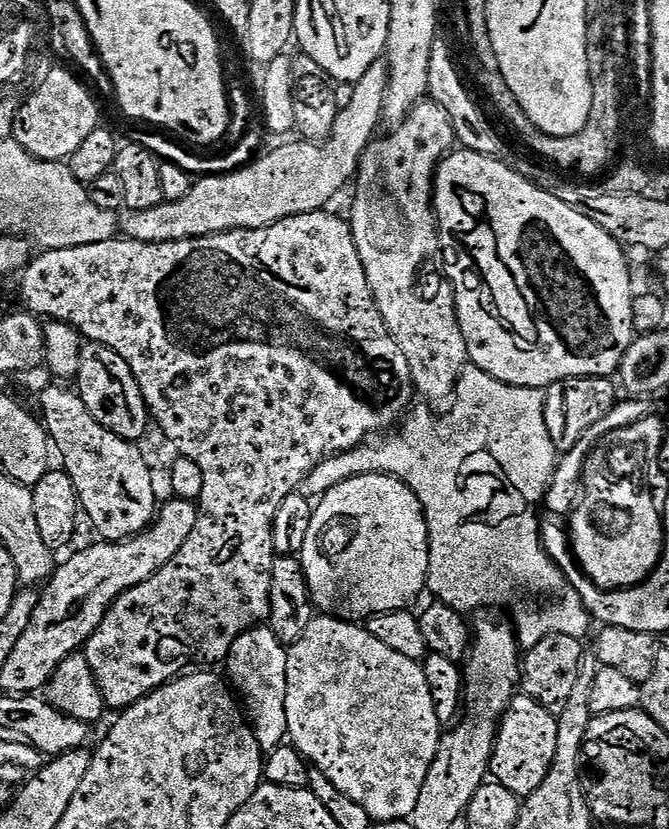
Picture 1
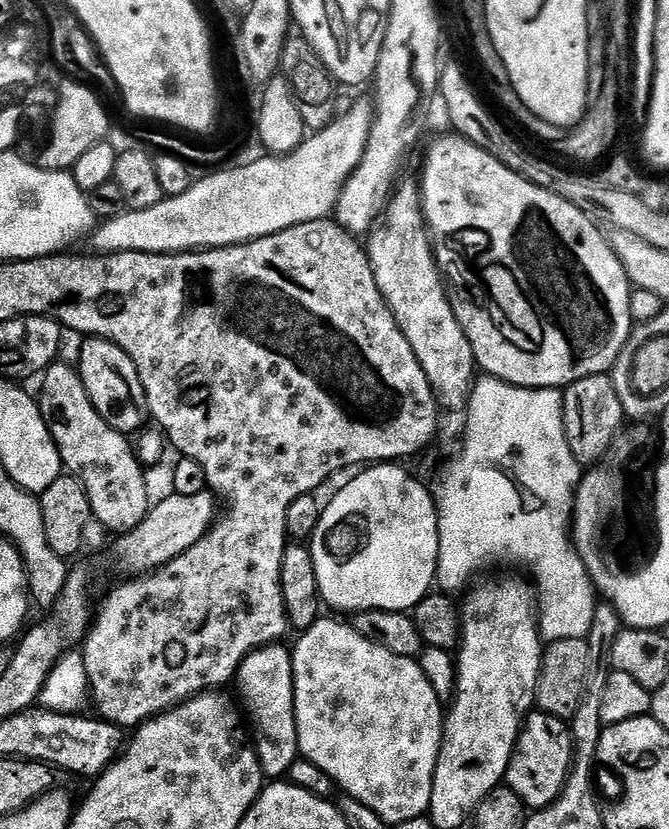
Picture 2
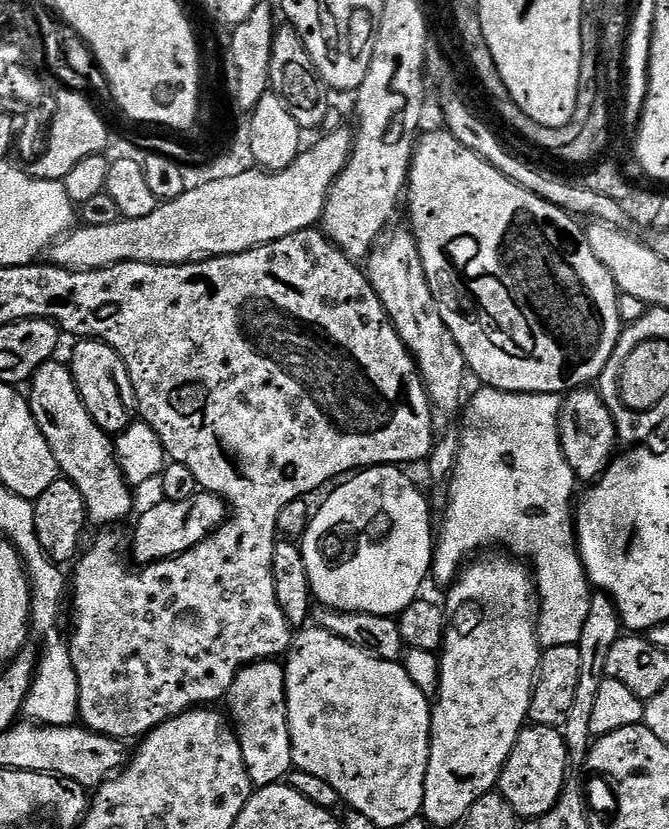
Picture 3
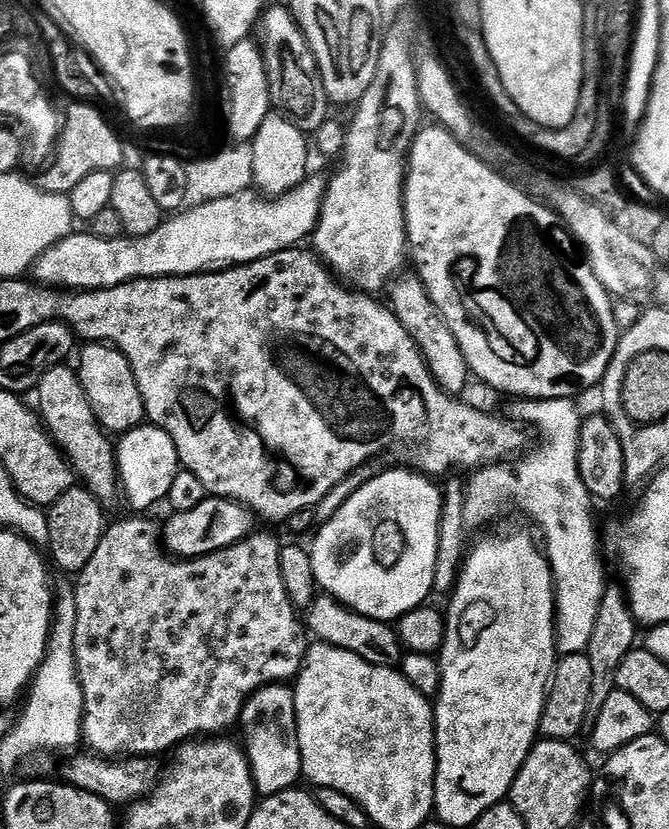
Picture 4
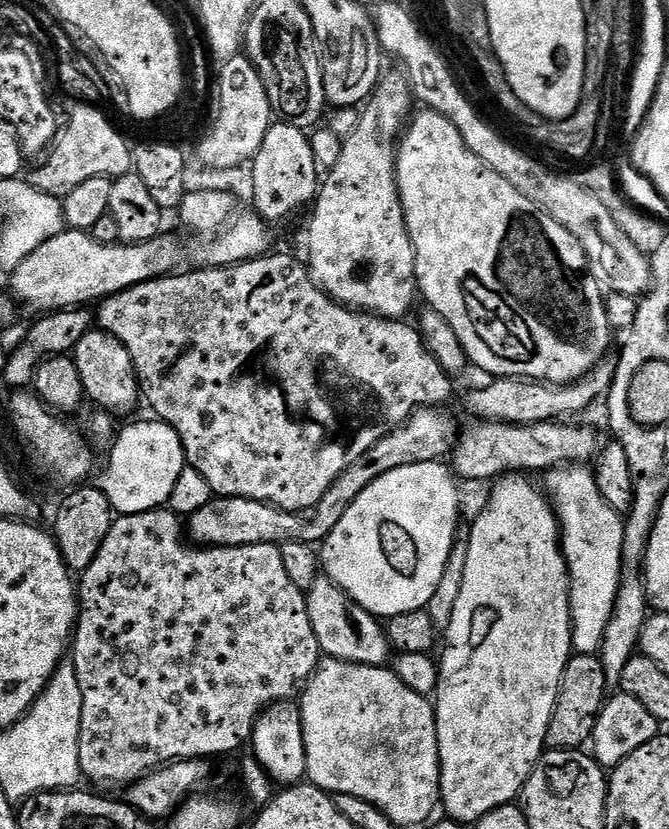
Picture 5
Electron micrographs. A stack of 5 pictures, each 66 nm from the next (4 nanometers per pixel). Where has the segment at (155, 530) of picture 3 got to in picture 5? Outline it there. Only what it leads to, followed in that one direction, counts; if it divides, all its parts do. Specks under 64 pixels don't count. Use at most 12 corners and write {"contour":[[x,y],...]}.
{"contour":[[212,498],[187,517],[197,545],[279,545],[295,514],[263,500]]}

